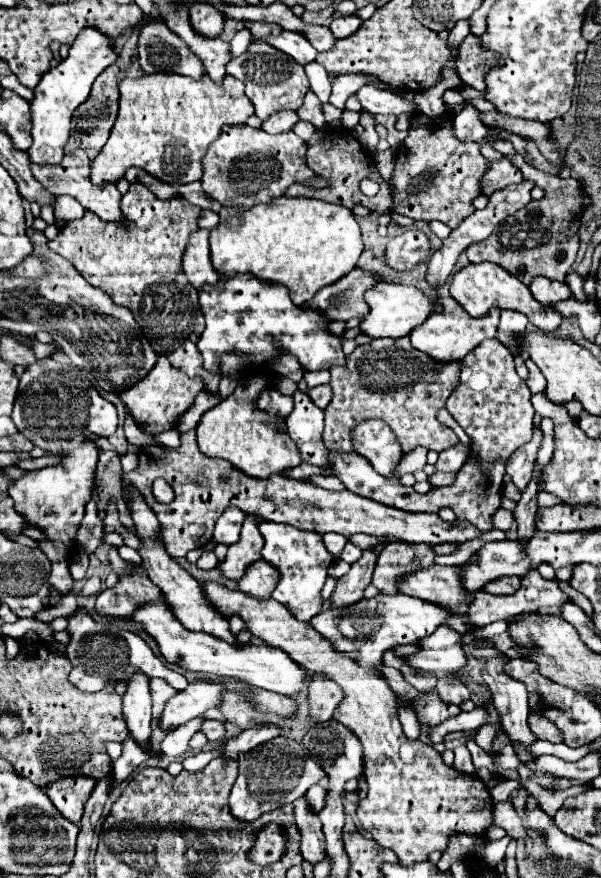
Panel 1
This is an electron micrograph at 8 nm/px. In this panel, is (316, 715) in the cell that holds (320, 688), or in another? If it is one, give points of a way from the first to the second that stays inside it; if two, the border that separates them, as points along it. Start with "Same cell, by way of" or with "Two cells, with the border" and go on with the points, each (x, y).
Same cell, by way of (314, 702)

